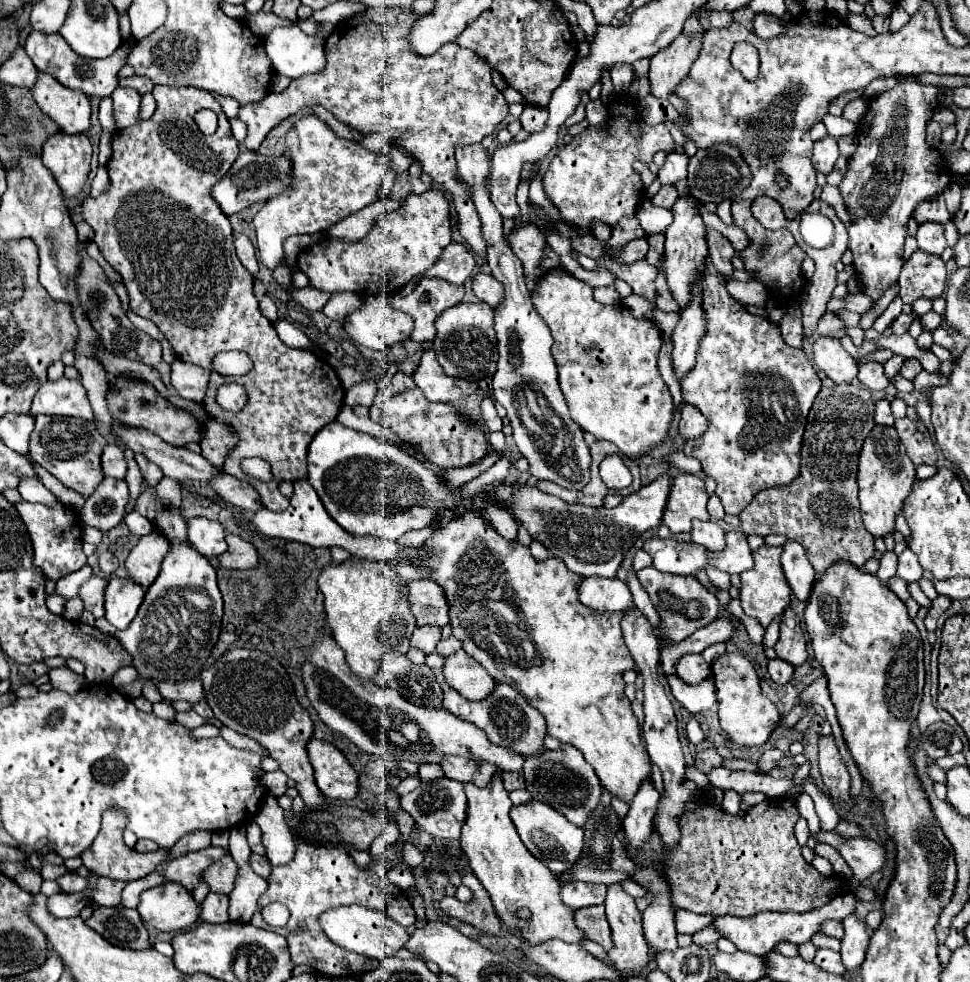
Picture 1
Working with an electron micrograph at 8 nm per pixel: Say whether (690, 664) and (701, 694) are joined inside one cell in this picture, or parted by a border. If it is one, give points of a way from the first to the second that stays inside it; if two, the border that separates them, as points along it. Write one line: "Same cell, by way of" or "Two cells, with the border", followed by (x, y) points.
Two cells, with the border (676, 673), (683, 681), (685, 681), (686, 684), (689, 685), (701, 684), (707, 678)

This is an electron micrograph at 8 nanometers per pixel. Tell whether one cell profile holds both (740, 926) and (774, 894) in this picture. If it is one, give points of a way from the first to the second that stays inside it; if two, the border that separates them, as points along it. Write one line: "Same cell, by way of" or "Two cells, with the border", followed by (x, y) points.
Two cells, with the border (716, 916), (752, 917), (762, 912), (806, 913), (811, 911), (811, 909), (818, 909), (828, 904)

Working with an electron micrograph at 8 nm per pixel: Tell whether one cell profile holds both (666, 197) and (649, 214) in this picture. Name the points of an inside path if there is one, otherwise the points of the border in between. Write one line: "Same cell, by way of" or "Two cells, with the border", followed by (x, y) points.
Two cells, with the border (650, 198), (650, 200), (655, 205), (657, 205), (657, 207), (672, 209)

